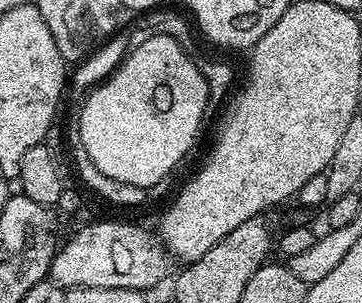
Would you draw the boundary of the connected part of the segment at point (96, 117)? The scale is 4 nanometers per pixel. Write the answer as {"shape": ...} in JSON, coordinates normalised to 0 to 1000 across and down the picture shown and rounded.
{"shape":[[[414,112],[354,168],[309,244],[276,281],[243,300],[246,327],[224,363],[218,439],[240,515],[273,568],[340,607],[392,620],[434,614],[500,531],[533,482],[555,399],[575,366],[575,264],[552,215],[533,208],[536,182],[519,178],[472,119]]]}

